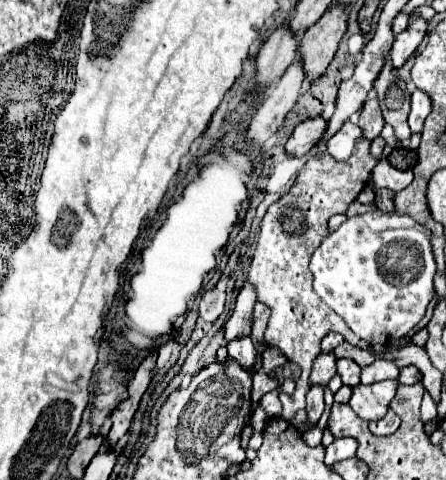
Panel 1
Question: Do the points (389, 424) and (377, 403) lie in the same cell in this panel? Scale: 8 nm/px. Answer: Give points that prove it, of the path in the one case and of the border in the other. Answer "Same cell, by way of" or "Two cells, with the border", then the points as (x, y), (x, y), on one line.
Two cells, with the border (369, 422), (378, 421), (379, 419), (382, 419), (385, 416), (385, 413), (387, 413), (387, 411), (390, 408)

